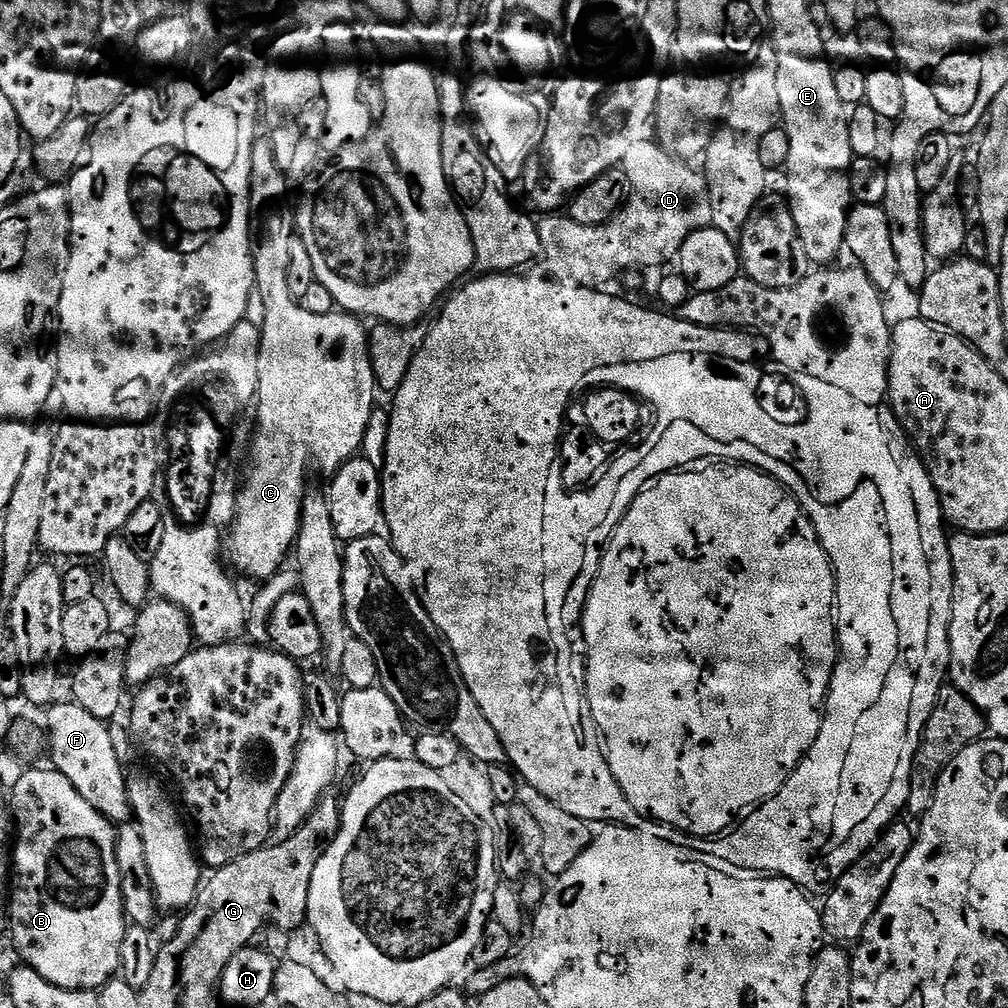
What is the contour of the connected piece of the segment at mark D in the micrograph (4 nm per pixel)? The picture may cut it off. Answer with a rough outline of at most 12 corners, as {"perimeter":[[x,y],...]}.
{"perimeter":[[655,139],[605,224],[539,217],[551,279],[599,289],[711,225],[703,171]]}

